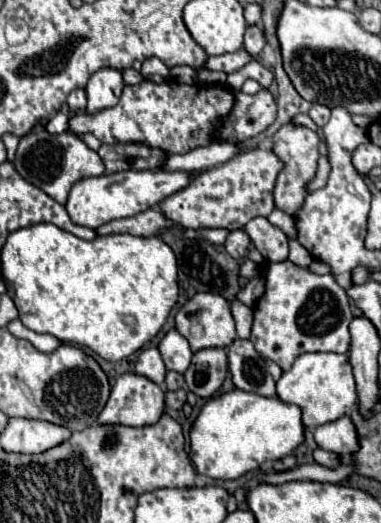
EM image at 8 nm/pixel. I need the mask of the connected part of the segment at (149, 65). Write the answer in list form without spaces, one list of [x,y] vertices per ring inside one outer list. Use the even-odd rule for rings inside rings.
[[[151,57],[151,59],[143,61],[141,75],[153,83],[165,83],[169,79],[169,69],[165,67],[165,63],[161,59]]]

